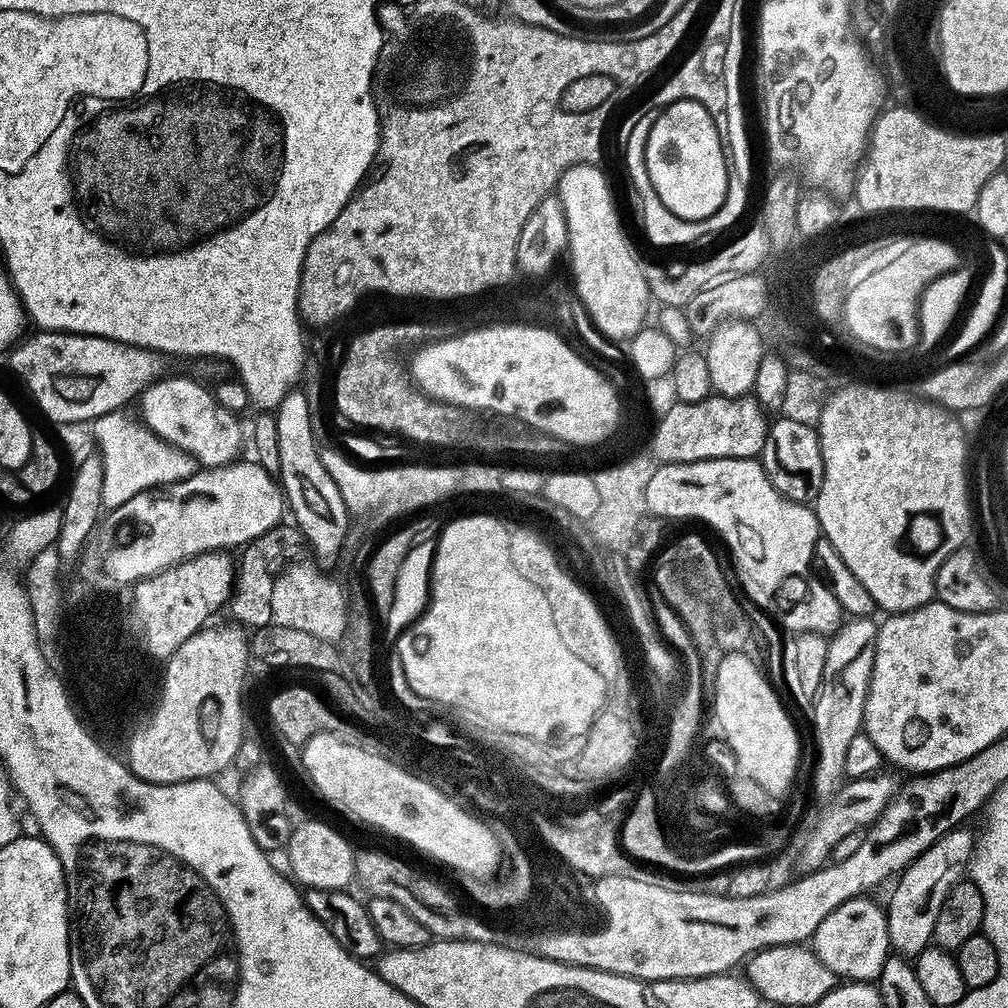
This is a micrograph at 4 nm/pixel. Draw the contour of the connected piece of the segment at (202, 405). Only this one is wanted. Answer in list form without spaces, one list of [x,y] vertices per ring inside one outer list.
[[[169,376],[149,384],[138,397],[140,416],[145,428],[158,439],[172,445],[181,453],[196,456],[197,465],[207,468],[222,468],[241,455],[240,424],[237,413],[226,410],[196,380],[188,376]]]

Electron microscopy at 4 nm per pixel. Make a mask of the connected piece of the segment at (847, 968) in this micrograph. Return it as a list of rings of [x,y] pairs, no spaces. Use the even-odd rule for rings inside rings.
[[[867,895],[856,896],[842,902],[817,926],[810,947],[822,966],[828,966],[837,978],[848,982],[876,982],[882,974],[882,966],[890,955],[888,939],[888,913]]]

